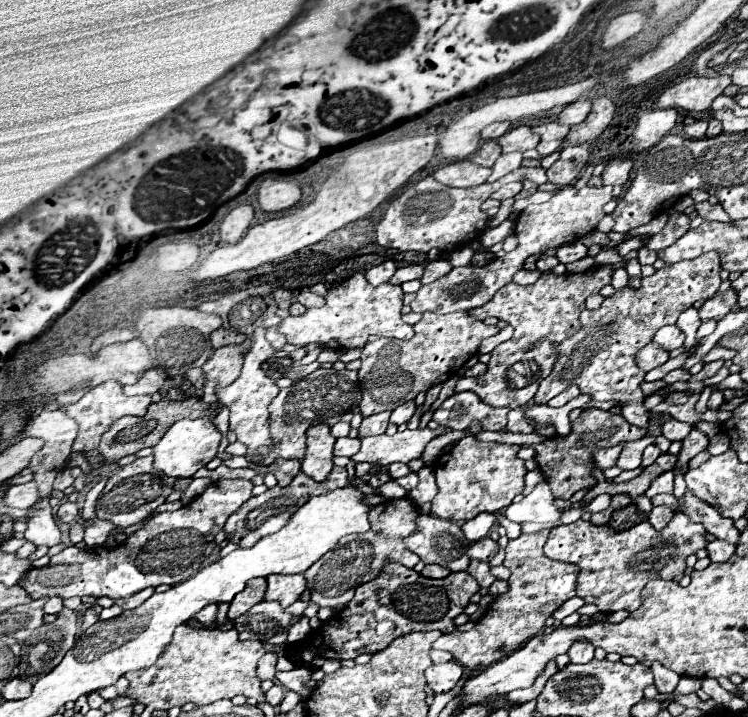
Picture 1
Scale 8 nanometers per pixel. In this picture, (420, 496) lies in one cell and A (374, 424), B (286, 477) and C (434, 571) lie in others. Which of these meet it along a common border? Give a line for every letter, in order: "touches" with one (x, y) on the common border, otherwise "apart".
A: apart
B: apart
C: apart

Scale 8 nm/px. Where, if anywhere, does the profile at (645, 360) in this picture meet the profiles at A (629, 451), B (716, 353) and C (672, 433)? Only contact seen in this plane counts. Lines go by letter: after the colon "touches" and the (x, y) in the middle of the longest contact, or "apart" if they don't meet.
A: apart
B: apart
C: apart

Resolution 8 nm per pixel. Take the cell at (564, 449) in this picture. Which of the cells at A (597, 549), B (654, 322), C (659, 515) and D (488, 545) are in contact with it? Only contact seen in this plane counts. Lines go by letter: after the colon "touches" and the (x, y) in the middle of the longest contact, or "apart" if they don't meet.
A: apart
B: touches (631, 423)
C: apart
D: apart

